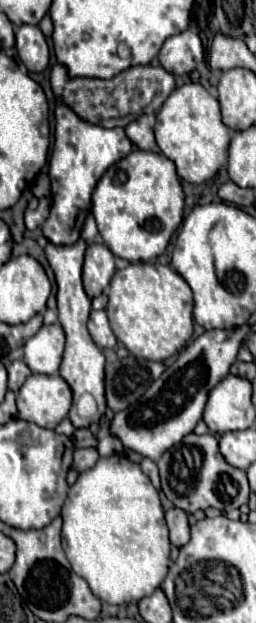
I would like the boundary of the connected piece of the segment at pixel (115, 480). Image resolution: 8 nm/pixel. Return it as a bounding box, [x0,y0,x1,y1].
[61,456,169,604]

